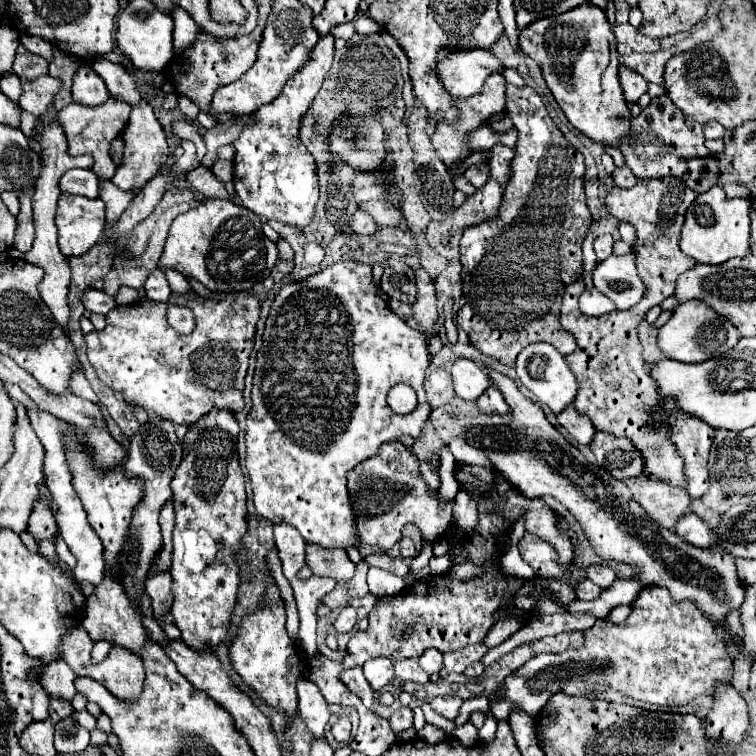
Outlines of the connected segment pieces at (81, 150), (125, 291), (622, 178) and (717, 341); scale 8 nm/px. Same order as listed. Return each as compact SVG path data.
M110 95L106 103L98 105L98 107L86 107L80 103L70 103L68 107L64 107L58 113L58 121L62 123L66 137L68 137L68 151L70 155L84 155L90 153L94 157L94 171L96 175L106 181L110 181L114 177L116 171L116 163L110 157L110 143L118 137L118 133L124 129L124 125L128 123L128 115L130 115L130 107L126 101Z
M122 285L120 291L118 291L118 295L116 295L116 303L118 303L118 305L132 305L132 303L136 303L136 301L138 301L138 291L132 289L132 287Z
M624 165L624 167L616 167L612 173L612 179L618 187L632 187L634 185L634 173Z
M690 301L682 307L676 307L672 311L672 317L666 325L658 329L658 347L668 359L682 361L682 363L702 363L706 359L714 359L726 351L730 351L740 339L738 329L730 321L726 321L722 315L710 311L704 303Z

